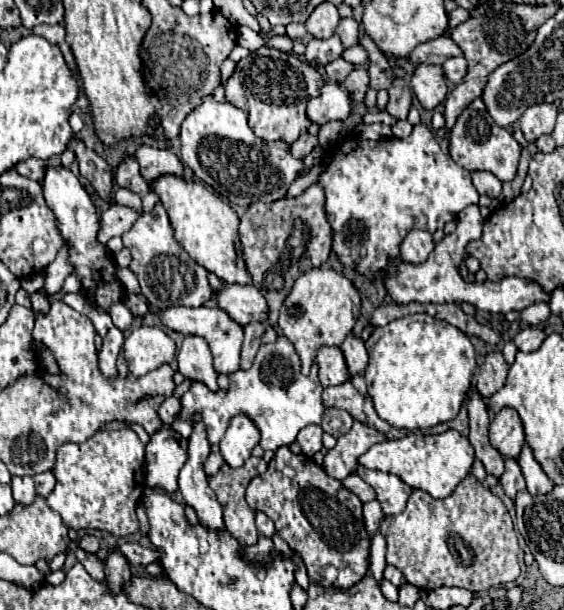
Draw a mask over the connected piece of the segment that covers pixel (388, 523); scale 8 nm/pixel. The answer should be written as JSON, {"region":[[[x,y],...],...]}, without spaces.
{"region":[[[468,474],[456,486],[456,490],[442,500],[432,498],[424,490],[412,490],[408,504],[400,514],[382,518],[380,532],[388,542],[386,564],[392,564],[398,570],[402,570],[406,580],[422,590],[434,590],[440,586],[458,586],[470,590],[472,594],[478,594],[490,590],[492,586],[514,582],[520,574],[520,564],[518,564],[520,546],[512,518],[502,500],[492,490],[484,488],[482,482],[478,482],[472,474]]]}

